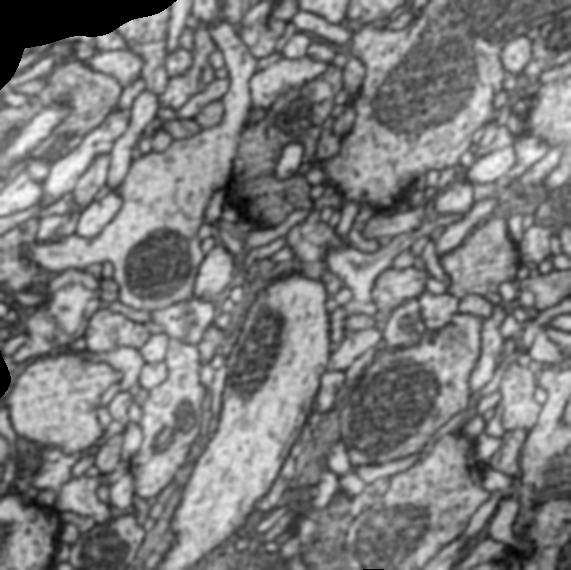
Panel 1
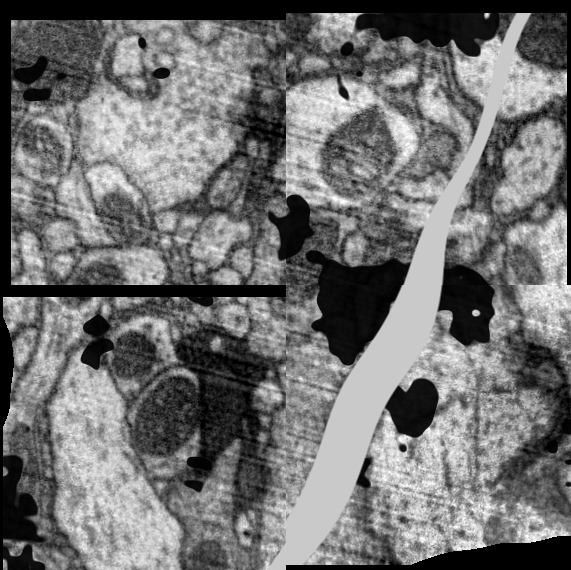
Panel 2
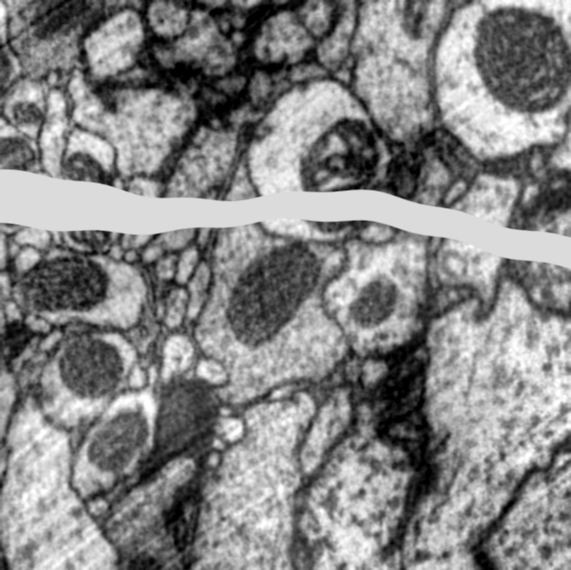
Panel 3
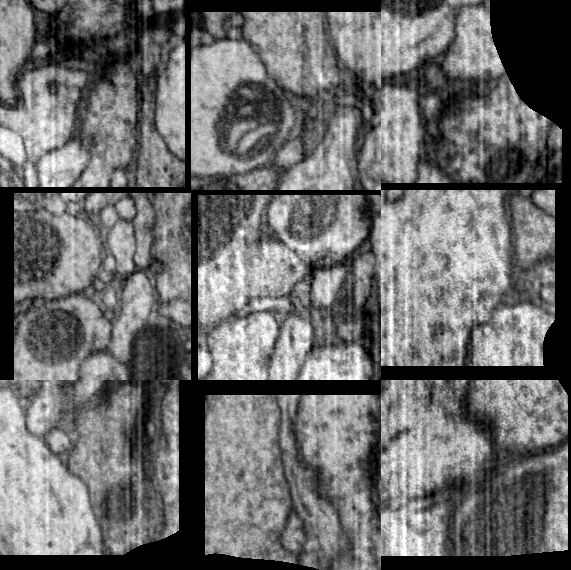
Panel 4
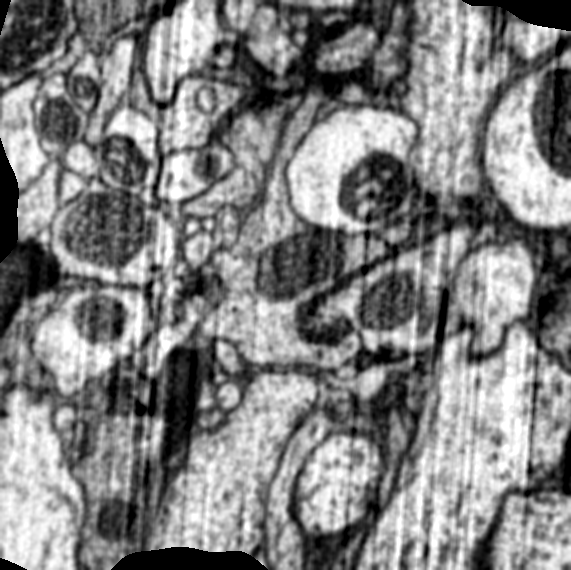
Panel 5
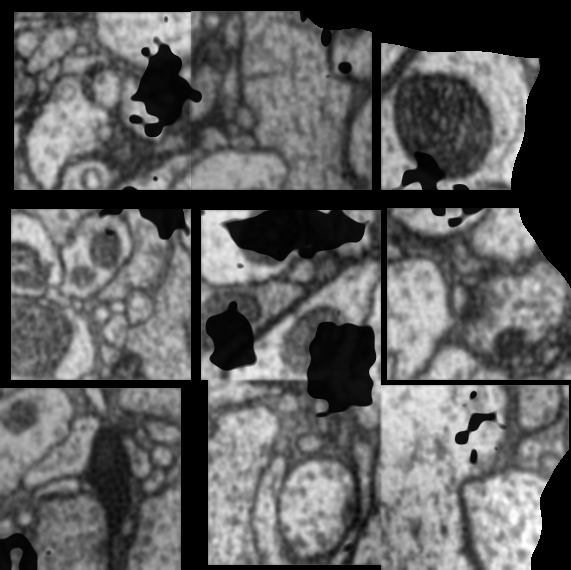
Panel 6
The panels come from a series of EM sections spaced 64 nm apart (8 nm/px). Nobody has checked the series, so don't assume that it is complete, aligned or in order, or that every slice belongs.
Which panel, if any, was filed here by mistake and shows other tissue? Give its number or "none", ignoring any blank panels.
1

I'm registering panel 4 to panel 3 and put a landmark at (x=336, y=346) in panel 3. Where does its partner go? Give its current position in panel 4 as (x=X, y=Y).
(x=284, y=261)

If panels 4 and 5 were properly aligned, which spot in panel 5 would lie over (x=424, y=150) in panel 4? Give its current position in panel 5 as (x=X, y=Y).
(x=528, y=304)

